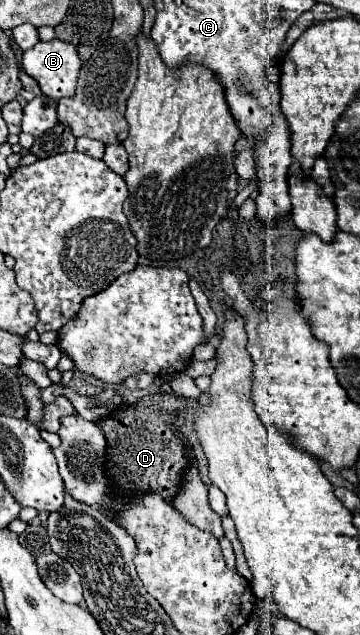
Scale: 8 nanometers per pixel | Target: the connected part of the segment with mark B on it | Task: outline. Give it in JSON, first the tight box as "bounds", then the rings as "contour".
{"bounds":[22,39,82,101],"contour":[[[52,39],[38,41],[32,49],[24,51],[22,67],[30,77],[38,81],[46,97],[58,101],[62,97],[74,97],[82,61],[74,45]]]}

